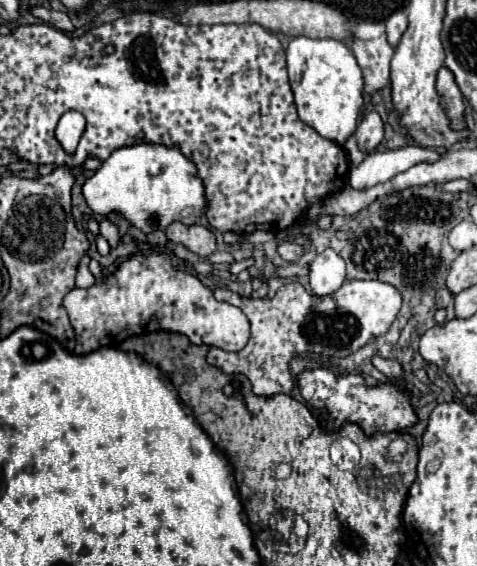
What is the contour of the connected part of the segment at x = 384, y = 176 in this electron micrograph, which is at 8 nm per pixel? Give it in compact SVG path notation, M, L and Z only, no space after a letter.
M408 146L392 152L374 152L350 172L350 186L368 188L390 180L392 174L398 174L400 170L408 170L408 166L414 166L416 162L434 162L436 158L440 158L436 150L428 150L420 146Z

